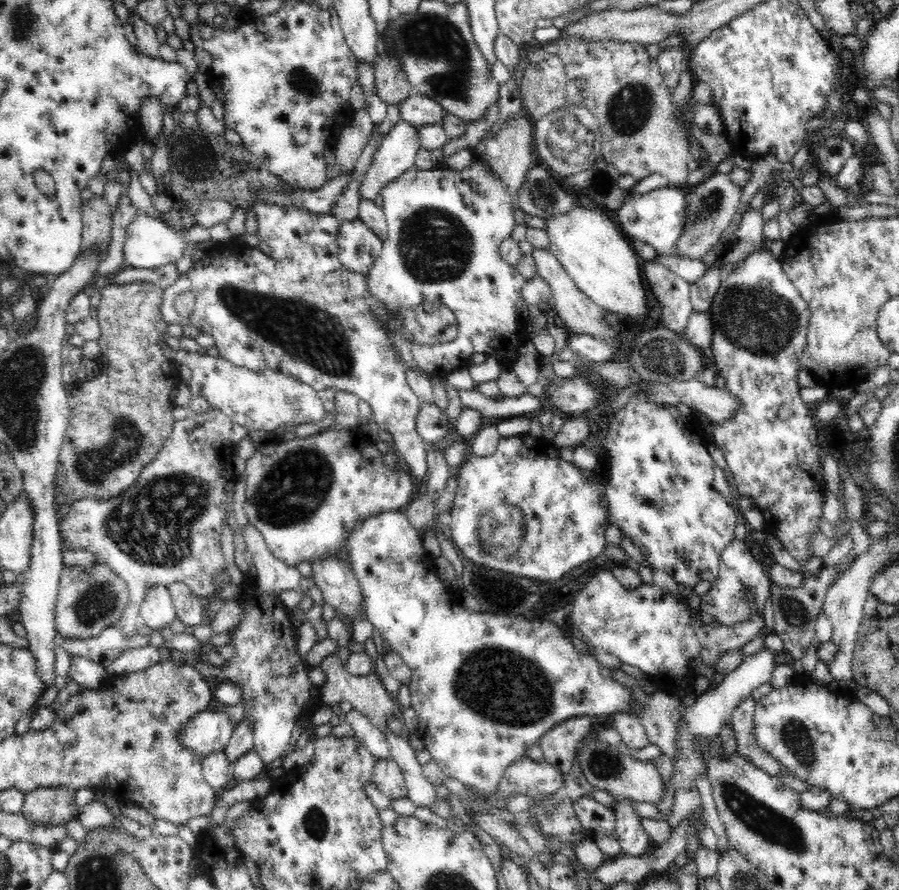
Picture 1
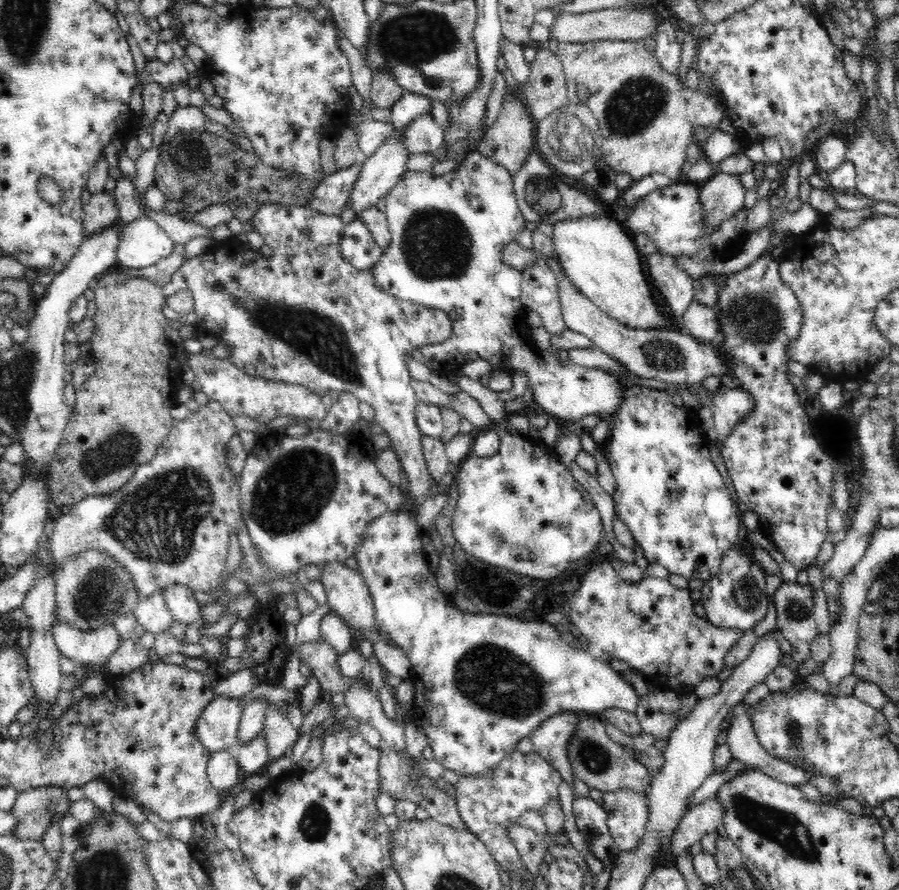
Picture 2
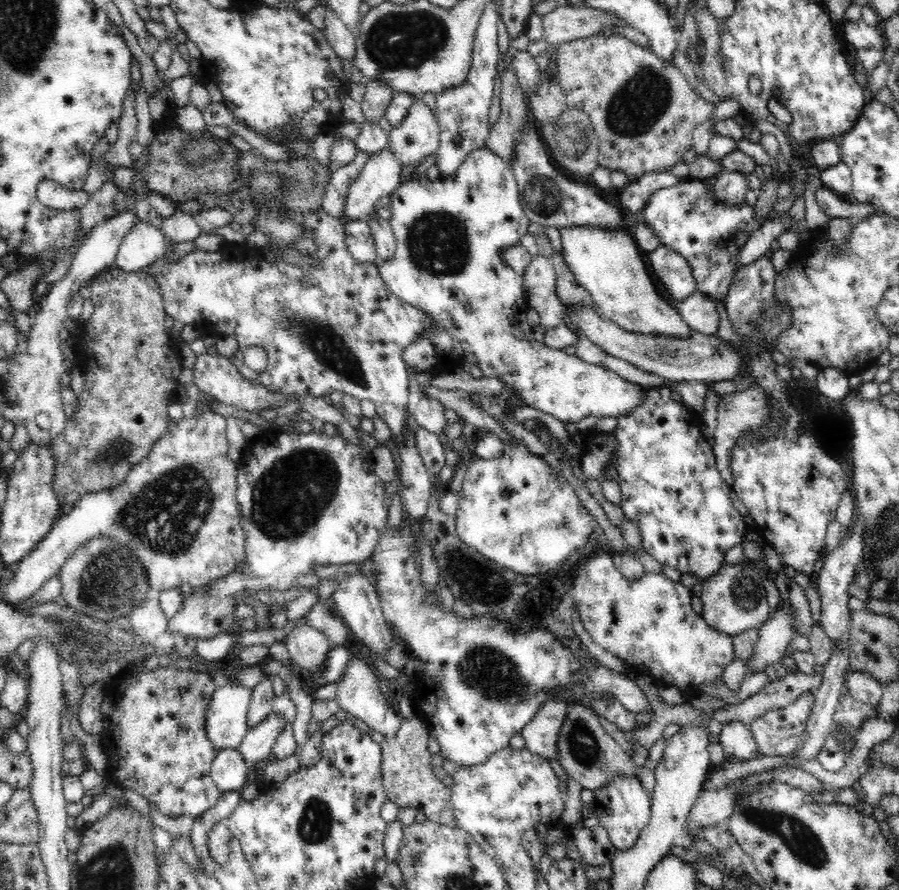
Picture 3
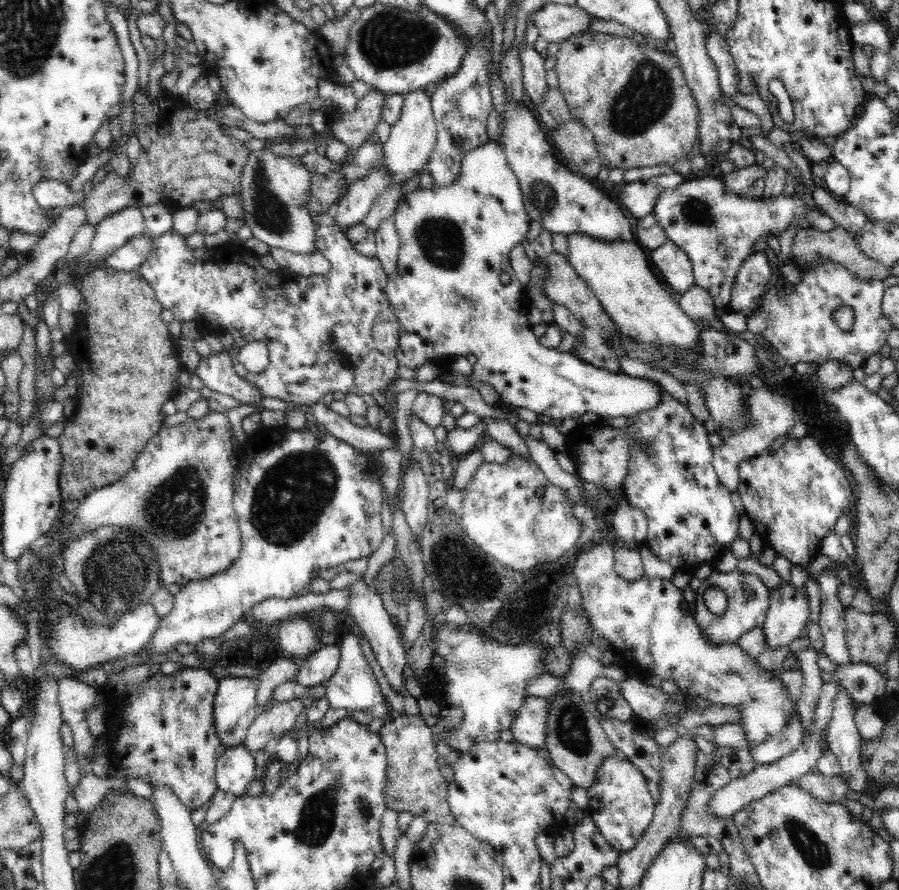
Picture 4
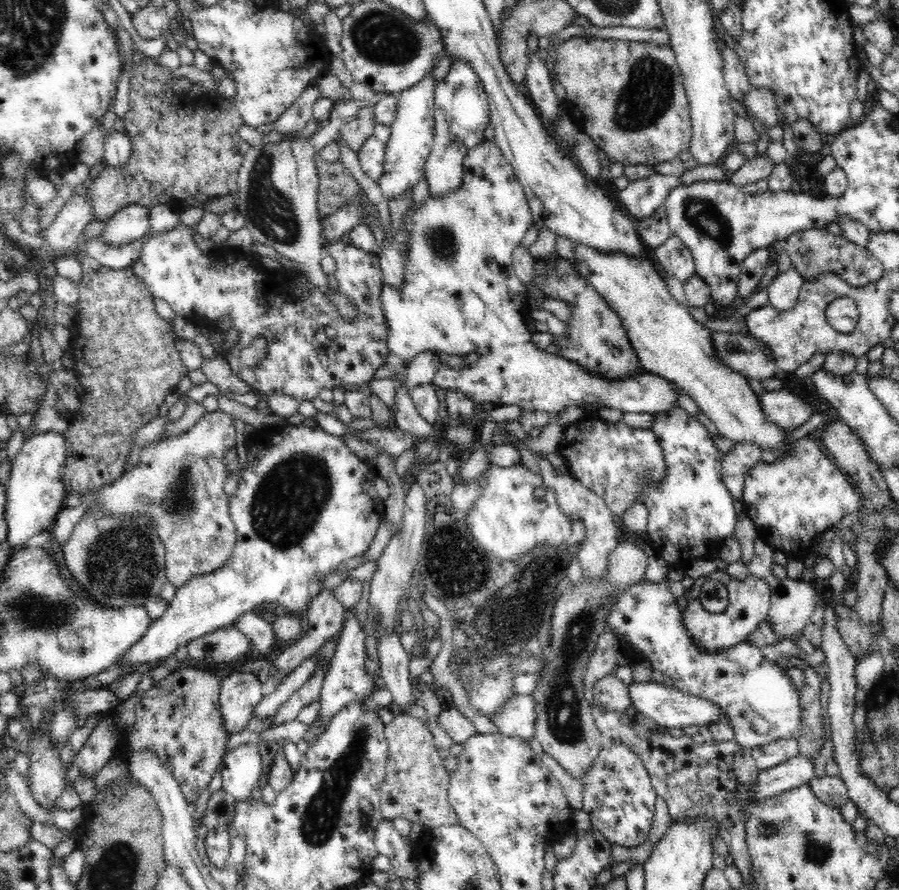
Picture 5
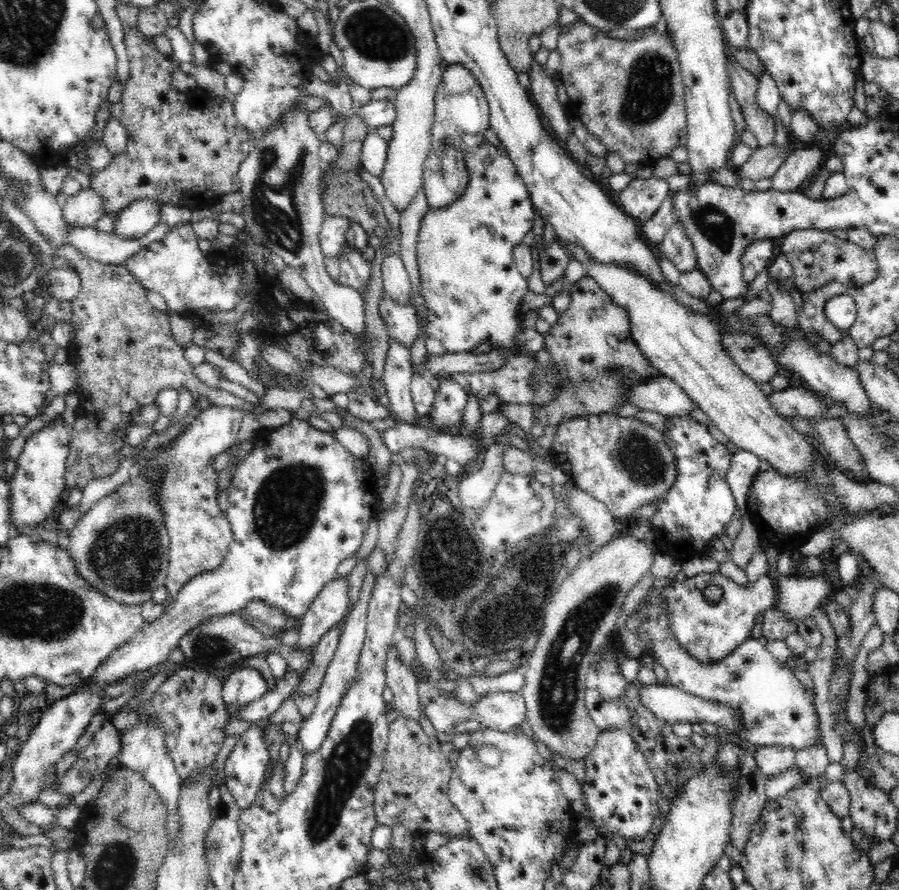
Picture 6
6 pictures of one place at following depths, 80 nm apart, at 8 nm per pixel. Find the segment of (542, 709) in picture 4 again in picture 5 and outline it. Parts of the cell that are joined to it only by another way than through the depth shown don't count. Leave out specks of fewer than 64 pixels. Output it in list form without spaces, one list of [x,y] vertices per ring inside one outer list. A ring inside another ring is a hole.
[[[512,695],[503,702],[493,723],[504,736],[535,737],[535,706],[530,695]]]

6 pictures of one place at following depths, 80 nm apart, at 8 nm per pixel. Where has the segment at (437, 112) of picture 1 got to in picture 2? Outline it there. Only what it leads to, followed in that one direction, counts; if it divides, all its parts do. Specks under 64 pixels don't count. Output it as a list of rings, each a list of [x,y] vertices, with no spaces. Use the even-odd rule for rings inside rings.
[[[404,91],[396,104],[389,109],[390,115],[392,115],[392,126],[395,129],[402,129],[410,124],[411,120],[422,116],[422,114],[431,114],[432,116],[431,104],[429,97]]]

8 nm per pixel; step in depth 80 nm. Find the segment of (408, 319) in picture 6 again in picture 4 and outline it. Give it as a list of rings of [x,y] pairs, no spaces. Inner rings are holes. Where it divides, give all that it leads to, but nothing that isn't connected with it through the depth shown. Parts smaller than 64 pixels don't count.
[[[490,140],[467,152],[460,174],[452,184],[434,184],[426,189],[418,186],[397,204],[393,219],[400,235],[398,272],[388,278],[386,294],[388,305],[402,327],[396,354],[402,367],[416,369],[426,362],[437,364],[440,360],[475,356],[478,361],[473,364],[472,381],[490,384],[500,395],[500,401],[506,404],[560,420],[568,416],[578,418],[585,412],[595,412],[600,419],[632,417],[636,412],[644,412],[660,404],[663,389],[656,382],[631,378],[622,372],[604,371],[570,353],[544,347],[531,331],[527,318],[531,302],[525,285],[513,271],[509,254],[524,240],[532,220],[524,204],[518,177],[498,143]]]

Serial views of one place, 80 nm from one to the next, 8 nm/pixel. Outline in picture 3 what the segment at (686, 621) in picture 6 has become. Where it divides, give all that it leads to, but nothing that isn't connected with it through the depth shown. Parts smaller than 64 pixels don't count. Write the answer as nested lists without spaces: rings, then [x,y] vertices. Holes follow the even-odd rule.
[[[746,560],[743,564],[722,565],[716,574],[702,581],[701,617],[715,631],[734,637],[749,628],[759,628],[770,614],[766,589],[761,578],[749,567]]]

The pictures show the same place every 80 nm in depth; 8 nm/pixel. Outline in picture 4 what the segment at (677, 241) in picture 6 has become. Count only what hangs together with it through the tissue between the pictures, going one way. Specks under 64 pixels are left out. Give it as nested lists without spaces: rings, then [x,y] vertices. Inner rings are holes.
[[[668,240],[650,254],[653,265],[660,270],[664,281],[670,284],[674,292],[684,294],[695,283],[690,257],[682,247]]]

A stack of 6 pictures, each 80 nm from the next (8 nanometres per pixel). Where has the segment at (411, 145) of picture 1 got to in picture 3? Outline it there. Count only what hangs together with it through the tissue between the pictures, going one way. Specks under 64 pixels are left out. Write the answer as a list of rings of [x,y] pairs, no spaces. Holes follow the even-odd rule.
[[[389,148],[374,153],[360,176],[351,182],[344,199],[343,216],[348,221],[365,220],[382,196],[390,196],[401,184],[401,166]]]

